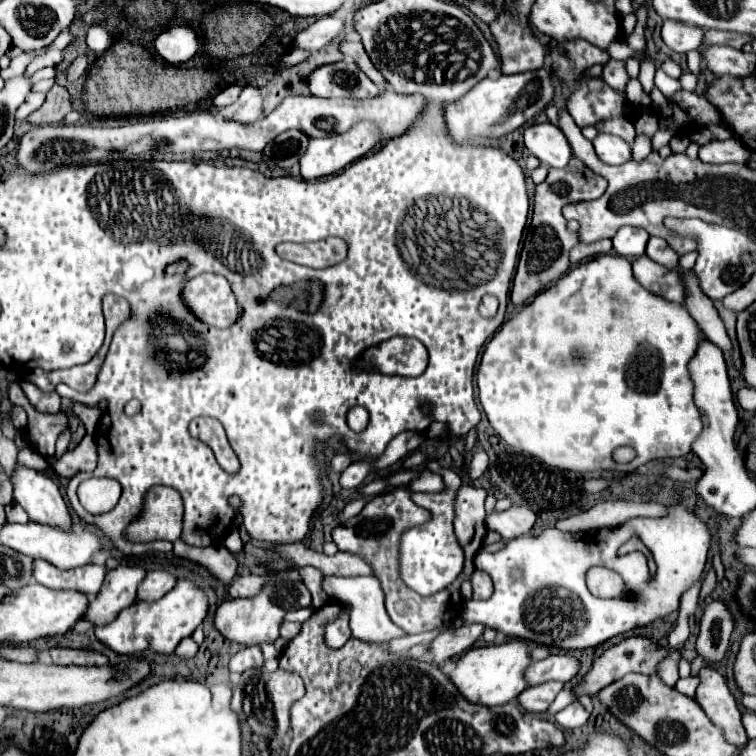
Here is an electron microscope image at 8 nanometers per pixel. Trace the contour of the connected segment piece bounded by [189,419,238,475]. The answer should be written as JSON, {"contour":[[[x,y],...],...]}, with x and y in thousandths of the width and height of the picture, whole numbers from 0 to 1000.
{"contour":[[[286,554],[270,558],[255,556],[250,562],[250,570],[254,577],[265,575],[266,582],[272,586],[283,598],[291,618],[296,623],[302,623],[304,628],[310,628],[315,623],[315,607],[312,599],[307,597],[296,565],[291,565],[291,560]]]}

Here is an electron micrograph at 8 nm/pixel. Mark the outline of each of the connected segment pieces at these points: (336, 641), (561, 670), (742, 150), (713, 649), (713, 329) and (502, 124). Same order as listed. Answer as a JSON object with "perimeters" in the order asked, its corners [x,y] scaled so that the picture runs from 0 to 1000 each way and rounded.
{"perimeters":[[[[452,803],[450,819],[439,821],[439,824],[431,829],[429,845],[431,845],[431,853],[434,853],[434,856],[447,858],[447,856],[452,856],[464,841],[460,808],[458,808],[458,803]]],[[[735,864],[717,874],[709,874],[696,888],[698,906],[712,906],[722,901],[743,901],[751,903],[767,888],[767,872],[754,864]]],[[[966,181],[963,187],[942,187],[926,194],[923,208],[934,216],[987,216],[992,200],[974,181]]],[[[942,795],[931,806],[921,845],[921,864],[934,874],[934,880],[947,880],[960,869],[968,827],[968,813],[955,795]]],[[[902,358],[902,364],[905,364],[902,369],[905,369],[905,377],[907,377],[907,385],[910,385],[907,409],[921,422],[921,427],[926,430],[926,435],[931,438],[931,443],[934,443],[937,451],[942,451],[944,456],[950,456],[955,464],[968,464],[966,446],[963,446],[960,435],[958,435],[958,427],[955,427],[947,406],[926,385],[926,380],[923,380],[921,366],[915,364],[915,358]]],[[[725,86],[709,94],[693,94],[683,99],[661,99],[659,104],[638,104],[603,136],[590,139],[590,163],[603,189],[616,189],[632,181],[664,181],[683,173],[709,149],[722,144],[733,128],[730,91]]]]}

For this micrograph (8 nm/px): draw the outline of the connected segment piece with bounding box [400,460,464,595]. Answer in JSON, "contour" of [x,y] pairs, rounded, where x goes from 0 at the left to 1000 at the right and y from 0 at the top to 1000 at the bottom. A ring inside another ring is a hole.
{"contour":[[[567,608],[563,618],[587,631],[590,647],[577,655],[545,652],[545,663],[553,671],[561,671],[571,679],[571,689],[561,692],[561,694],[550,694],[550,697],[540,700],[540,708],[532,708],[532,713],[529,713],[529,763],[545,782],[550,782],[556,787],[574,787],[574,784],[590,779],[606,763],[606,758],[611,755],[611,745],[614,745],[614,731],[611,731],[608,721],[603,718],[603,710],[598,702],[598,668],[601,668],[601,655],[603,655],[606,644],[611,642],[611,634],[603,623],[585,620],[575,608]]]}

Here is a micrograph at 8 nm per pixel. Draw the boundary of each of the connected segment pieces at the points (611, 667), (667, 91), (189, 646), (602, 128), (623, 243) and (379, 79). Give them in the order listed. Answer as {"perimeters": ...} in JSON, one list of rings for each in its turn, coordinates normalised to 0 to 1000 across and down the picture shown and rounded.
{"perimeters":[[[[831,843],[831,845],[820,848],[817,853],[807,856],[799,866],[794,866],[794,869],[783,877],[780,890],[772,896],[772,903],[759,911],[759,919],[762,919],[762,922],[765,922],[767,917],[786,919],[786,917],[791,917],[794,911],[799,911],[802,906],[807,906],[810,901],[817,901],[817,898],[823,898],[823,896],[831,893],[831,890],[870,893],[870,877],[878,874],[881,869],[884,869],[884,858],[870,856],[870,853],[862,851],[860,845],[854,845],[854,843]]],[[[873,89],[868,91],[868,115],[881,126],[881,128],[889,128],[892,123],[897,123],[897,120],[902,120],[902,112],[899,112],[899,107],[897,104],[889,104],[889,102],[884,102]]],[[[254,843],[243,845],[243,848],[233,856],[233,866],[235,866],[235,869],[257,869],[259,861],[262,861],[262,853],[257,851]]],[[[812,152],[810,157],[799,157],[794,163],[788,163],[788,171],[794,176],[807,176],[807,179],[817,179],[823,181],[828,189],[836,189],[841,181],[841,171],[839,163],[823,152]]],[[[823,300],[812,316],[810,316],[810,329],[812,335],[828,340],[828,343],[841,343],[847,337],[852,337],[854,321],[857,321],[857,308],[852,303],[841,303],[841,300]]],[[[458,54],[458,57],[455,57],[455,70],[463,73],[463,75],[474,83],[474,89],[476,89],[500,115],[516,118],[513,110],[511,110],[511,104],[508,104],[508,99],[503,99],[503,94],[497,91],[497,86],[489,83],[489,75],[487,75],[487,70],[481,67],[481,62],[479,62],[476,54]]]]}

